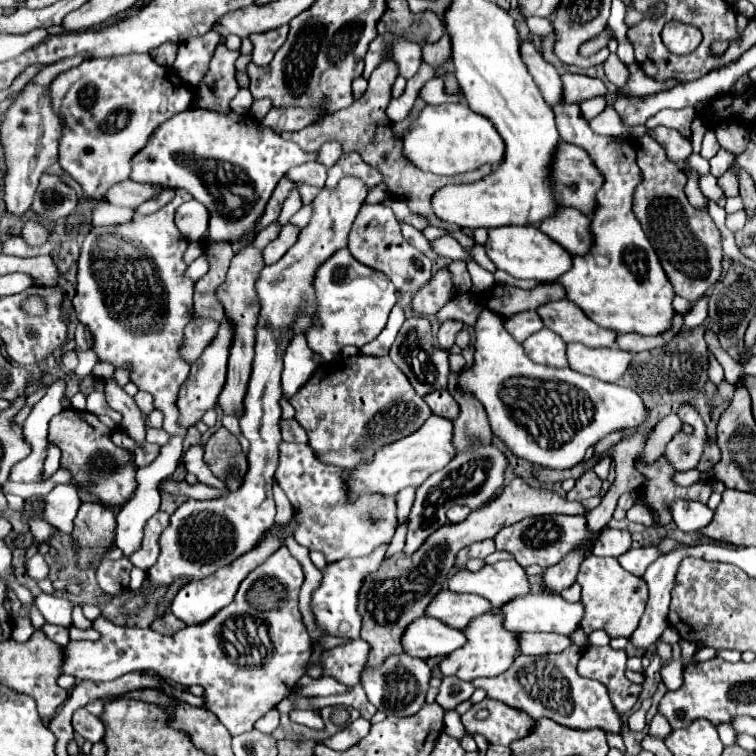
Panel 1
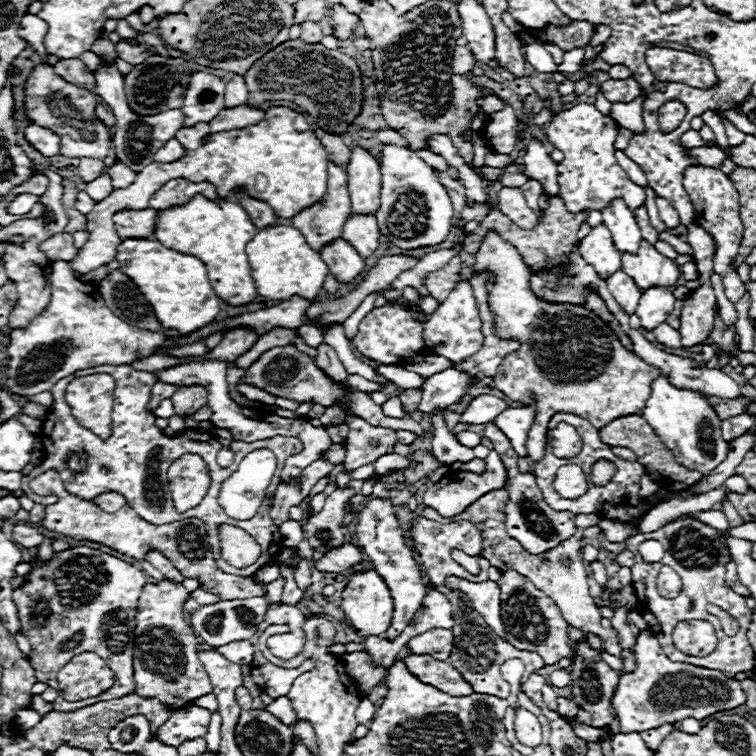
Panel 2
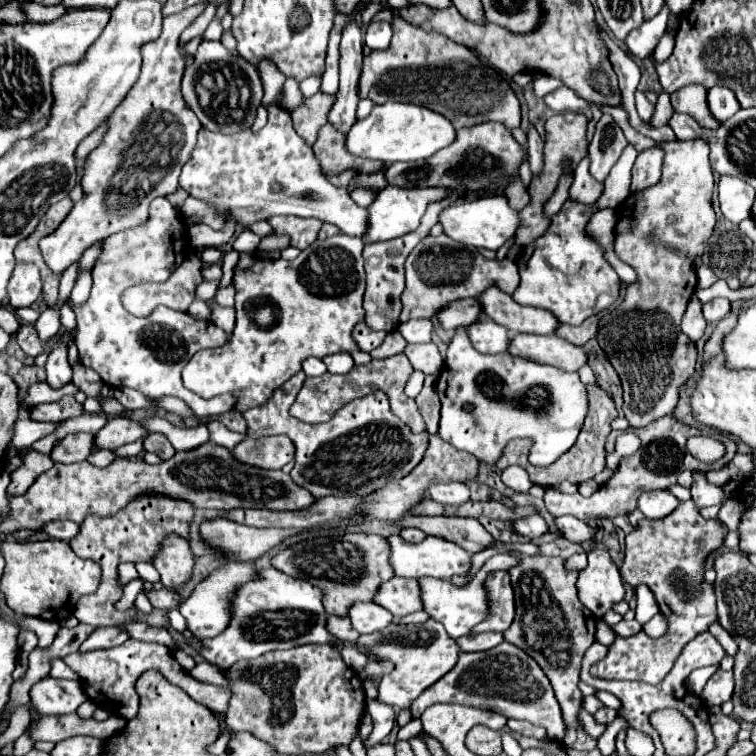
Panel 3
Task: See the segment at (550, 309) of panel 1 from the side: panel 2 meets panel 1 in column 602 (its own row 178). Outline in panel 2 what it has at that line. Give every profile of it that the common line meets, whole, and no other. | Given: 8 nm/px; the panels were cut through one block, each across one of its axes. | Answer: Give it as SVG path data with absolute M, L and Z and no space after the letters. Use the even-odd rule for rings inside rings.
M328 164L328 190L320 204L306 208L292 218L292 226L300 228L310 248L320 252L326 244L342 236L342 228L350 216L350 196L346 190L346 170Z

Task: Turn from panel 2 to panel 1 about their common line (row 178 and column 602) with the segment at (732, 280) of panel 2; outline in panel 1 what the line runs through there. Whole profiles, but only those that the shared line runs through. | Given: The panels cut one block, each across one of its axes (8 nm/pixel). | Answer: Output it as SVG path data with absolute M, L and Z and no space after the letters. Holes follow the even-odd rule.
M570 646L566 652L550 656L518 656L504 674L494 678L478 678L472 684L476 688L484 688L488 698L502 700L512 708L524 710L534 720L546 716L562 726L576 730L600 728L604 732L620 734L624 722L608 698L606 686L596 680L578 676L576 660L580 660L580 656L582 648L578 646Z

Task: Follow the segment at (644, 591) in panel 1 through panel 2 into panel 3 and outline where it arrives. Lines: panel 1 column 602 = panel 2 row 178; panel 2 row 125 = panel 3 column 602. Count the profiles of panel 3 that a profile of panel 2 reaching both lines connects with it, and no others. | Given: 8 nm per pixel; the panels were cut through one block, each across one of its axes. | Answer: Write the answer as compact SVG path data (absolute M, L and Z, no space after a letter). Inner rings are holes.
M594 548L588 552L588 566L578 576L578 598L596 618L602 618L614 602L624 598L620 572L610 560L608 550Z

